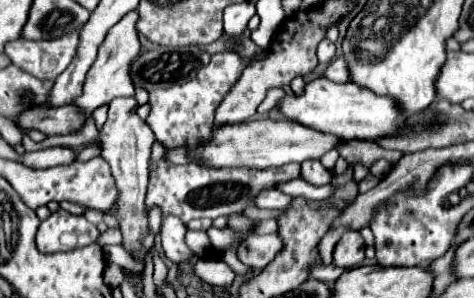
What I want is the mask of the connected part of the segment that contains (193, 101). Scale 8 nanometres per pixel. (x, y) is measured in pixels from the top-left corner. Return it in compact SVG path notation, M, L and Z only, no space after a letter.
M234 52L214 54L212 62L202 68L196 78L186 84L170 86L164 90L150 92L150 114L146 124L152 128L156 140L160 140L166 148L178 146L198 146L198 142L208 142L210 134L214 132L214 110L220 106L222 98L230 92L234 82L238 82L244 70L244 62Z

